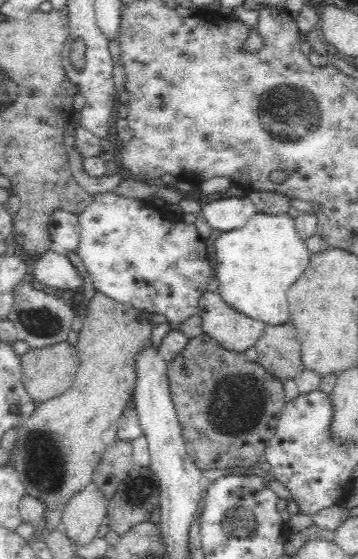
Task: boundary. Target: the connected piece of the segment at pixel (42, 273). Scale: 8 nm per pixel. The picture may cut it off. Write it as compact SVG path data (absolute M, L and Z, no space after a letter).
M51 250L40 255L33 264L33 276L37 281L47 285L51 291L77 291L83 287L83 279L67 256Z

